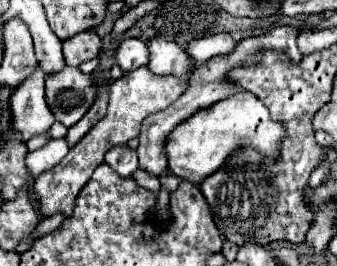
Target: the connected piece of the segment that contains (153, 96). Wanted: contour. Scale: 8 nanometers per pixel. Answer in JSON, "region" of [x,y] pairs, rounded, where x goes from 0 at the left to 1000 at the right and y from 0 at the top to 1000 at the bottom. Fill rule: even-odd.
{"region":[[[418,248],[395,271],[365,278],[365,293],[335,301],[329,353],[323,353],[323,406],[318,406],[312,444],[294,451],[294,466],[282,466],[282,481],[270,481],[270,496],[223,556],[211,556],[205,579],[151,647],[134,647],[110,669],[98,722],[104,722],[104,752],[116,767],[116,797],[128,805],[128,820],[145,820],[169,797],[181,797],[187,812],[211,812],[223,782],[223,744],[234,737],[240,707],[264,684],[282,632],[306,617],[312,571],[335,556],[341,541],[365,541],[365,534],[377,541],[389,519],[412,511],[418,459],[442,429],[478,421],[484,406],[507,398],[555,331],[561,331],[555,308],[519,286],[466,286],[436,248]]]}

